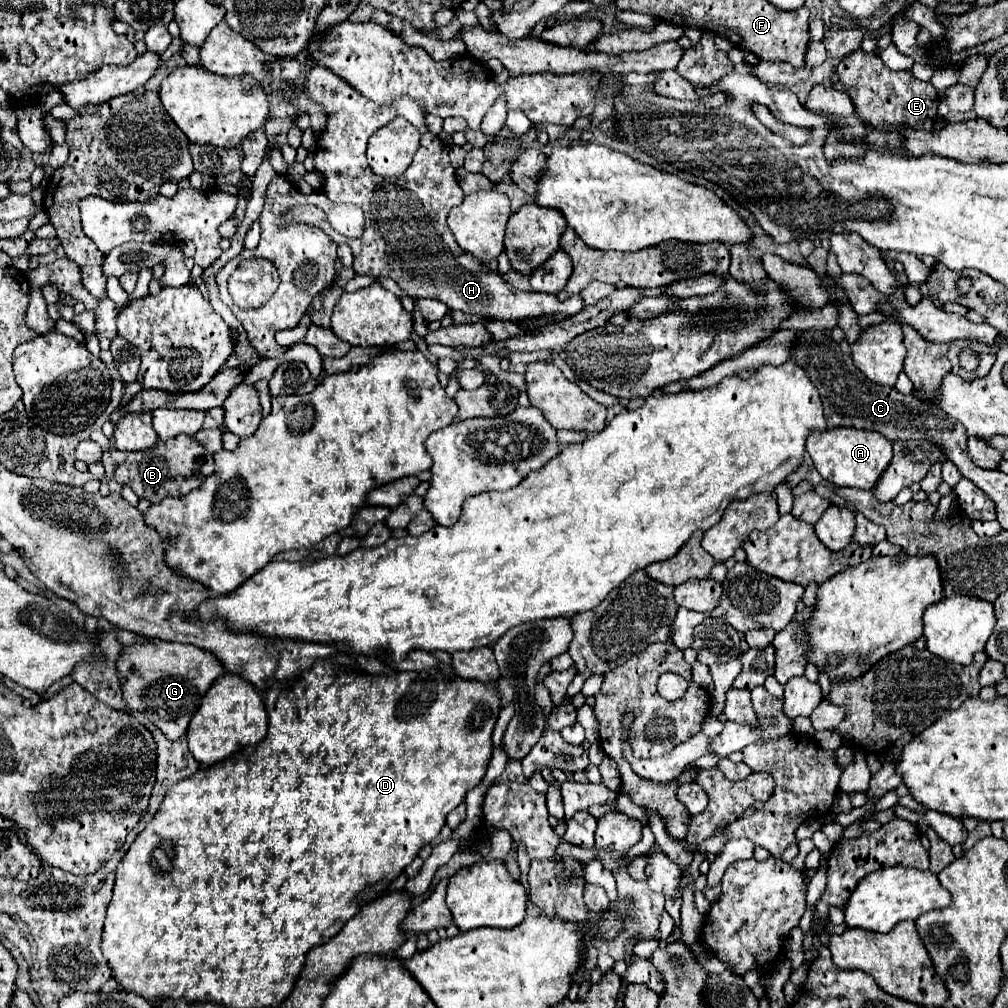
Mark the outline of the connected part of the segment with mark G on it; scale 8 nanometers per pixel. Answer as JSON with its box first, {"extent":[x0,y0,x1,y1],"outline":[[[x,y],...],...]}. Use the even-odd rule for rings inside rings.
{"extent":[117,640,223,740],"outline":[[[163,640],[133,644],[123,648],[117,658],[117,676],[127,708],[151,716],[153,724],[169,740],[179,740],[187,732],[201,698],[223,672],[221,662],[211,652]]]}

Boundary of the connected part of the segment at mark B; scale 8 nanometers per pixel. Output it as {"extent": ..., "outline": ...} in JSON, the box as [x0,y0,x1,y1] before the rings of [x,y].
{"extent":[101,436,213,502],"outline":[[[175,436],[167,442],[159,442],[155,448],[143,452],[121,452],[107,450],[101,458],[105,466],[107,480],[115,480],[117,484],[129,484],[139,498],[149,502],[161,502],[167,496],[185,496],[191,490],[199,488],[201,482],[213,474],[213,454],[207,452],[201,444],[197,444],[191,436]]]}

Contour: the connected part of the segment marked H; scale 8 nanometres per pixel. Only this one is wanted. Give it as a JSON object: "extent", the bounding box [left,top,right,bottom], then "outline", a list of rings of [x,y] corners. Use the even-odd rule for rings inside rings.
{"extent":[303,64,583,322],"outline":[[[317,64],[307,72],[303,90],[313,102],[321,104],[327,114],[327,126],[319,134],[313,158],[315,172],[323,176],[323,194],[331,202],[357,204],[365,212],[365,234],[357,240],[339,240],[339,244],[347,242],[353,250],[355,274],[385,276],[395,280],[411,298],[433,298],[447,304],[451,310],[481,314],[493,320],[517,322],[559,312],[571,316],[583,310],[583,300],[579,296],[559,302],[551,294],[521,292],[513,288],[499,276],[499,272],[489,272],[485,264],[457,246],[447,226],[447,214],[453,206],[463,202],[465,194],[455,178],[447,146],[427,130],[425,114],[415,100],[403,96],[391,106],[377,106],[363,94],[355,92],[355,88],[343,78],[337,78],[331,70]],[[399,114],[421,132],[421,144],[403,174],[383,178],[369,168],[365,150],[369,136]]]}

